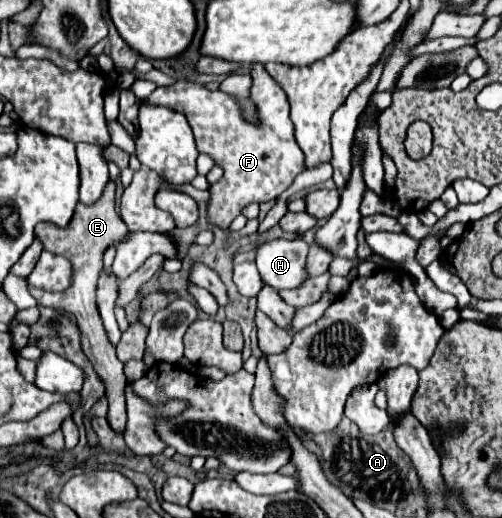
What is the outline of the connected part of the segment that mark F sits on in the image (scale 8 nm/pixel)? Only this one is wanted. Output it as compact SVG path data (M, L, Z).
M254 63L250 75L250 93L254 105L258 107L262 125L236 121L236 111L204 111L204 85L200 83L176 81L172 87L154 89L154 93L144 99L146 103L168 105L176 111L182 111L194 131L198 151L210 155L214 163L224 169L222 179L210 187L208 201L208 221L220 229L228 229L246 205L278 199L280 193L292 185L296 175L306 169L302 149L294 139L294 125L290 123L290 105L286 93L274 79L270 79L270 73L264 69L264 65Z

